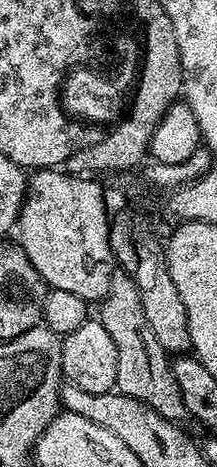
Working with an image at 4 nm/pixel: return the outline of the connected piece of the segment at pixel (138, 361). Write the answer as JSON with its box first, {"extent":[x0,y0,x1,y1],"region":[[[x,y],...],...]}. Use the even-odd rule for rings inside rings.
{"extent":[98,277,188,423],"region":[[[112,277],[109,292],[98,310],[98,321],[102,322],[105,332],[113,336],[113,344],[117,348],[115,384],[118,393],[141,400],[171,422],[182,423],[182,418],[188,417],[185,400],[181,400],[181,388],[177,388],[169,355],[161,348],[161,344],[157,344],[153,328],[149,328],[149,320],[145,320],[145,308],[141,308],[141,296],[135,287],[134,277]]]}

